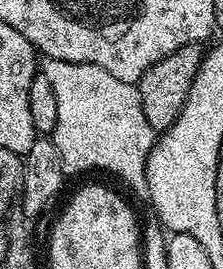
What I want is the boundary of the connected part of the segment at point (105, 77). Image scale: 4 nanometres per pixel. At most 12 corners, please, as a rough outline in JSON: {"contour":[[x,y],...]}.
{"contour":[[44,59],[62,167],[135,193],[155,131],[136,85]]}

